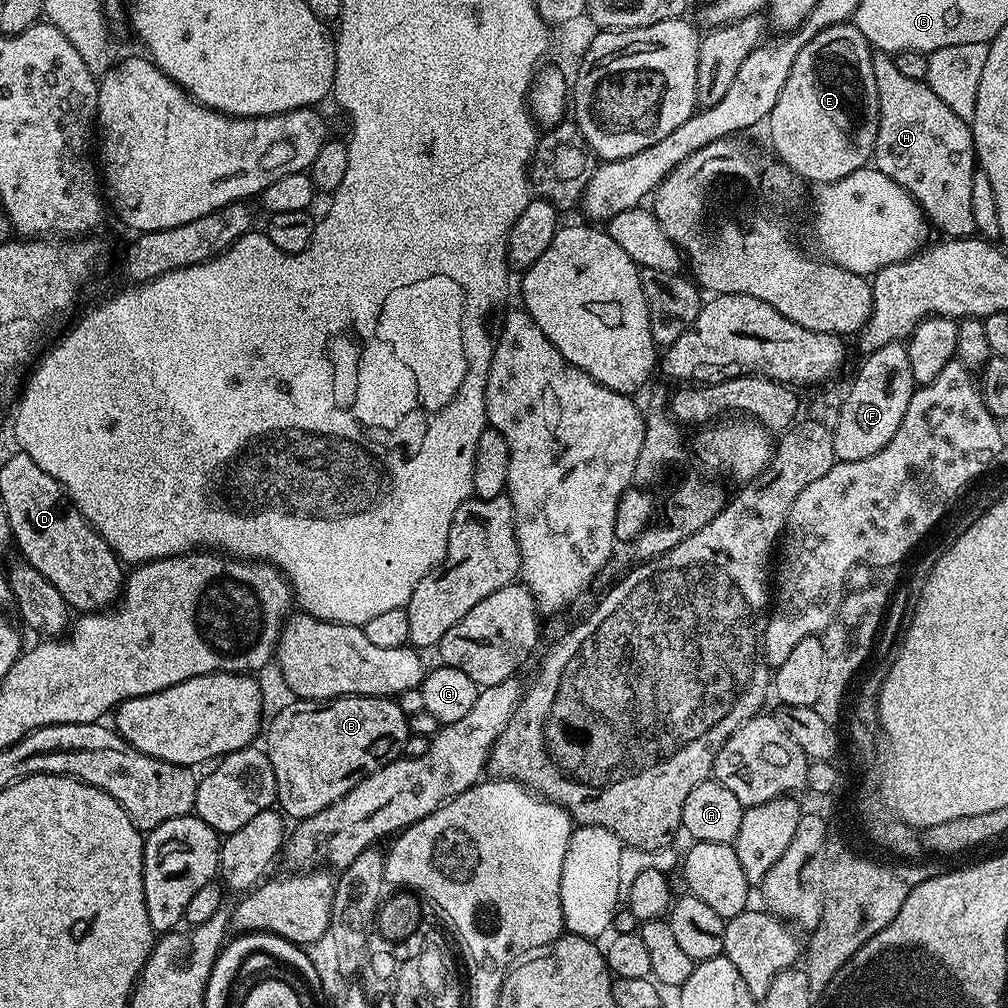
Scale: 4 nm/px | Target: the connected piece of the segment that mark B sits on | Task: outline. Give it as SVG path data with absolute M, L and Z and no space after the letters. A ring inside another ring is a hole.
M335 696L332 700L296 698L291 702L293 704L286 705L269 724L267 721L262 736L263 751L270 758L270 766L274 766L276 804L289 821L299 822L318 814L318 810L326 810L326 806L338 802L342 794L354 790L362 778L404 756L406 740L410 735L409 717L404 715L395 699L387 696Z

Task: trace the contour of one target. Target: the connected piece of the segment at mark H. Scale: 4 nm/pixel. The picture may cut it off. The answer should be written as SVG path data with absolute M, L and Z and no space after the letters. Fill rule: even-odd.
M873 51L874 82L880 91L880 121L876 135L874 167L894 178L902 190L906 190L918 202L928 218L928 223L948 238L968 238L976 232L974 209L970 207L970 186L974 186L974 174L978 171L976 147L972 137L972 125L958 118L927 82L906 78L898 71L895 59L887 52Z

